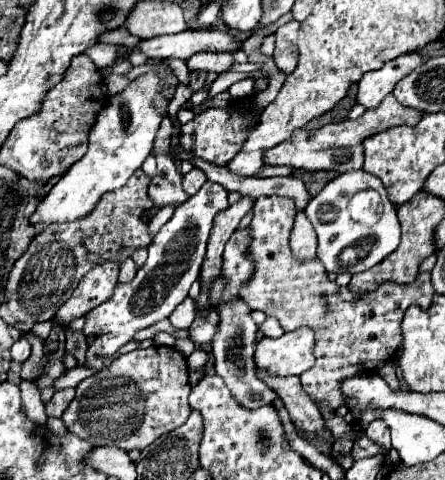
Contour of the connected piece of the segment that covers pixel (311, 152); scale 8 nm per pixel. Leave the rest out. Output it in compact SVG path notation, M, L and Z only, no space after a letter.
M389 94L379 108L375 110L367 110L361 118L357 120L341 120L337 124L327 124L319 130L295 130L291 134L291 138L287 138L285 142L281 142L279 146L267 150L265 154L265 164L271 166L291 166L291 168L303 168L303 170L337 170L337 172L349 172L349 170L357 170L363 166L363 146L361 142L377 132L395 128L395 126L411 126L417 124L423 118L421 110L415 108L405 108L401 106L393 94Z

